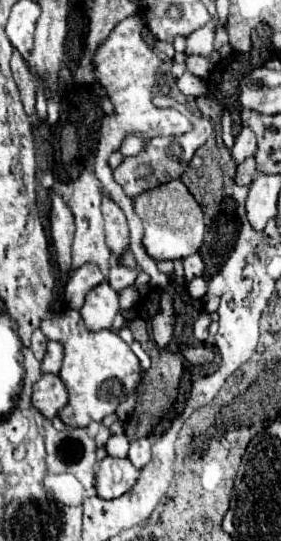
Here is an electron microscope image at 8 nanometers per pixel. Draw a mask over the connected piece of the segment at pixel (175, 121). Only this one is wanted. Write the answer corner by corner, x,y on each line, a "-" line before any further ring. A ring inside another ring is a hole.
129,17
123,23
119,23
107,41
97,49
93,55
93,61
97,65
95,77
101,83
101,87
107,91
111,103
113,103
113,114
104,115
101,119
101,131
98,143
98,151
95,160
94,172
101,182
105,192
125,211
127,223
129,223
129,237
131,237
131,251
137,259
137,265
151,277
149,285
153,289
167,289
169,287
169,277
157,269
157,263
153,257
145,253
145,247
141,243
143,239
143,225
141,219
137,217
133,209
133,199
129,198
121,185
113,177
113,172
108,164
108,159
113,151
117,151
125,139
127,133
137,133
143,139
159,137
159,135
183,135
191,131
191,121
179,113
177,109
157,109
151,103
153,97
153,87
157,83
157,73
161,65
161,57
157,57
143,41
141,37
141,17

